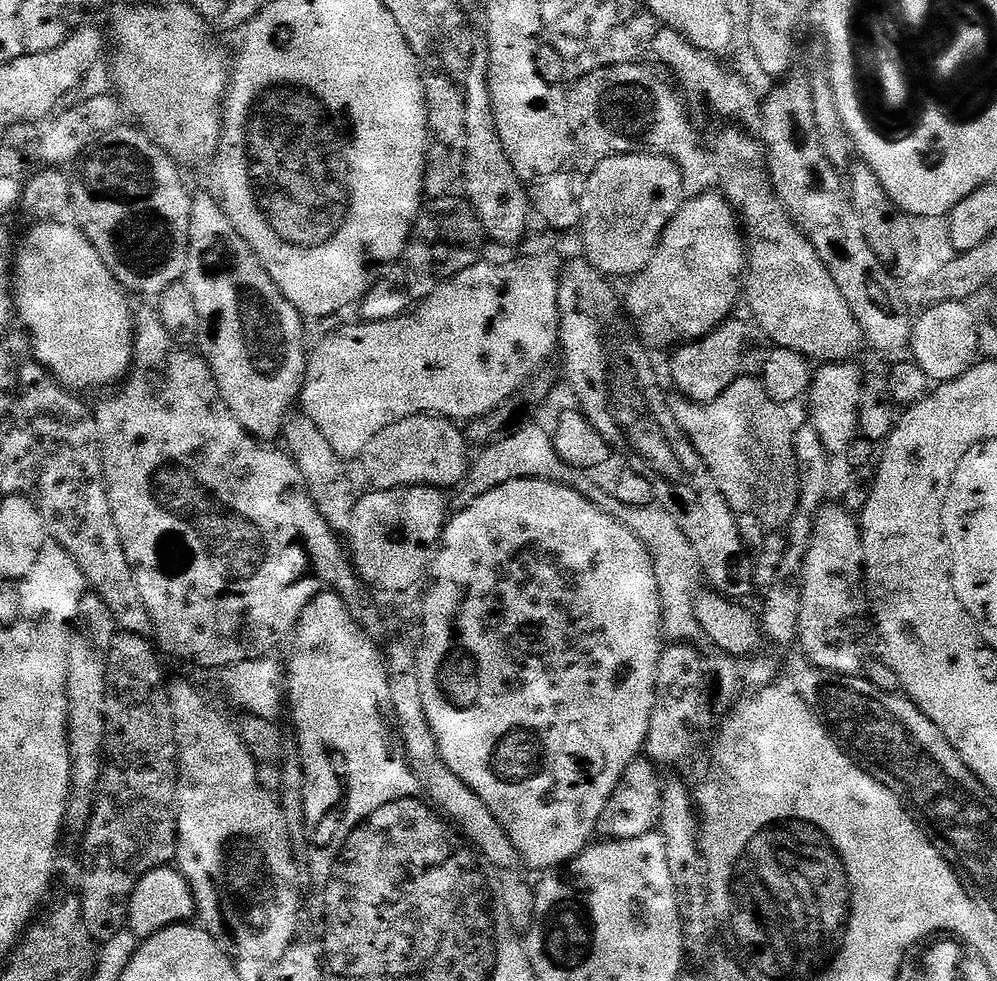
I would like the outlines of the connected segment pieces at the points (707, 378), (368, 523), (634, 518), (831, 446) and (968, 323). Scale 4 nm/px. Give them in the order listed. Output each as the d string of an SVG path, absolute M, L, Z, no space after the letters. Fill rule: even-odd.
M729 318L712 329L706 336L701 336L699 340L690 340L681 343L675 349L672 356L672 380L676 383L675 391L679 395L685 396L688 400L693 400L696 404L709 404L714 402L728 389L734 381L741 375L740 355L744 352L744 324L737 318Z
M423 486L418 488L391 488L385 492L378 492L375 490L368 490L364 497L357 499L352 505L352 521L346 533L347 543L350 545L350 560L354 565L357 576L369 576L376 580L376 584L387 580L390 586L399 586L400 584L412 584L412 580L416 580L416 576L420 576L424 568L424 547L434 546L440 540L444 531L444 525L450 516L450 504L446 499L445 493L438 488L425 488Z
M520 428L481 447L469 463L468 472L464 479L451 493L450 504L453 509L468 508L482 494L502 486L506 482L515 480L549 480L555 484L566 486L578 494L582 494L598 510L610 514L618 522L628 525L628 529L644 543L644 549L650 554L654 566L654 578L658 582L660 591L660 605L662 606L662 632L672 642L696 642L701 639L700 623L694 614L698 585L696 579L701 579L700 563L690 546L690 542L682 534L682 530L672 524L672 515L659 506L646 508L631 508L626 502L618 502L607 487L599 488L591 480L587 471L570 466L558 458L558 450L552 441L551 431L544 428ZM656 524L666 524L668 528L656 528ZM669 636L669 637L668 637Z
M824 362L813 371L812 382L808 385L806 401L808 400L808 416L812 428L826 446L829 454L844 454L850 445L860 436L860 389L862 375L852 362Z
M955 300L932 304L912 325L911 359L916 361L922 370L926 370L933 382L957 380L977 363L980 347L978 346L978 319L968 309L967 303Z

